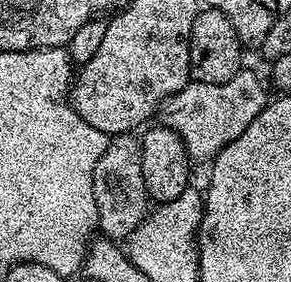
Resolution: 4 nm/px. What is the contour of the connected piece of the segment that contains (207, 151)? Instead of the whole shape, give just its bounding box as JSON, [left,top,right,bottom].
[160,68,272,163]

